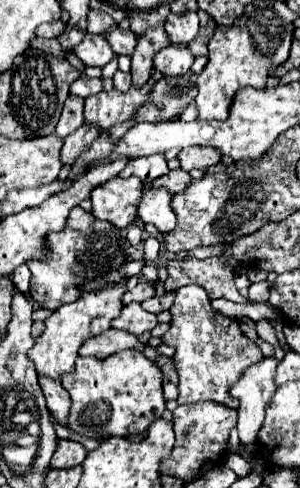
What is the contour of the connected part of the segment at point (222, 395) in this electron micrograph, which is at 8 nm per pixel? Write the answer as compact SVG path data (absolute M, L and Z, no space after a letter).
M186 285L178 289L170 313L170 329L162 335L162 343L176 349L172 359L180 375L178 405L216 401L236 409L238 399L230 395L230 387L234 385L234 381L238 381L238 375L242 375L250 365L262 361L264 355L260 347L242 333L238 319L214 311L208 293L198 285Z

